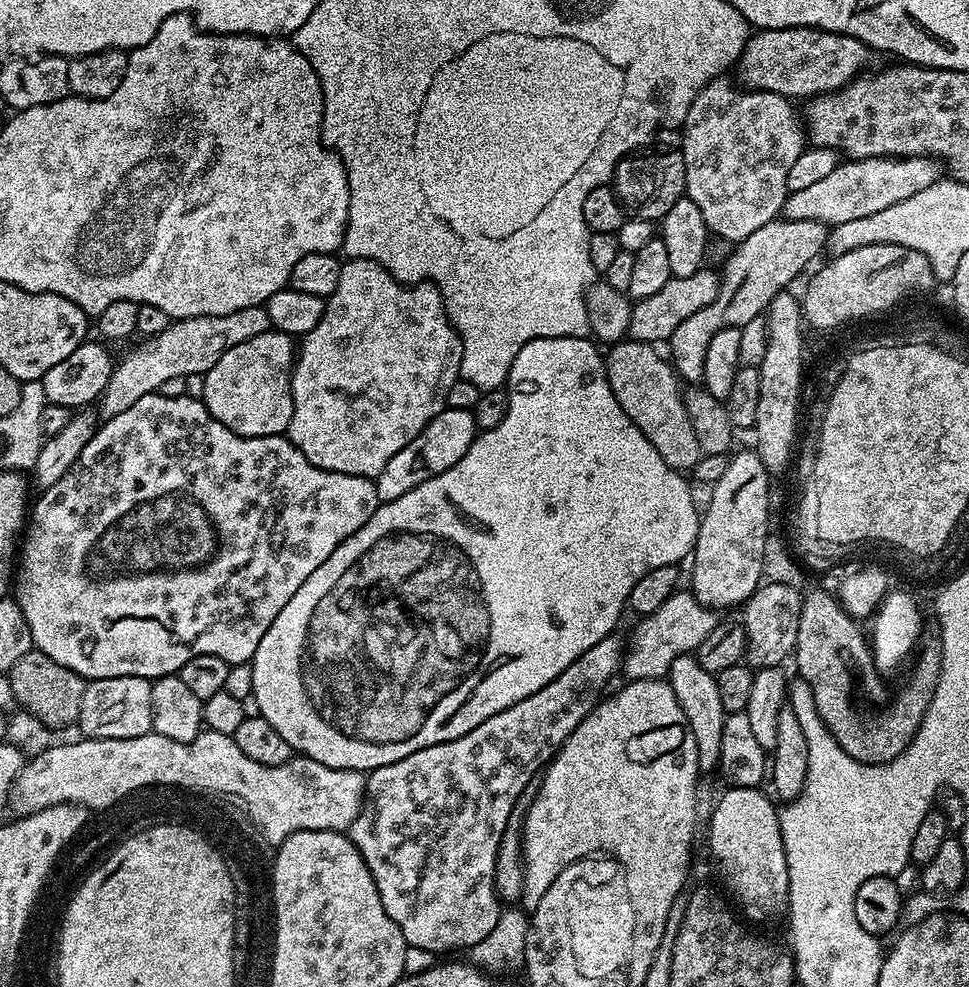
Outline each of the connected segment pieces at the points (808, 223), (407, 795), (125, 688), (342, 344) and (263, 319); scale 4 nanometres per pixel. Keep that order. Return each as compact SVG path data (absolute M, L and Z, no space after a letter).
M783 218L766 222L766 226L754 230L750 238L739 241L719 273L720 289L714 302L698 310L698 314L690 314L690 318L674 330L670 363L677 377L685 385L699 385L706 370L706 346L710 346L710 338L714 338L718 330L741 329L746 322L761 316L771 300L789 287L791 280L805 275L804 267L823 253L826 241L828 228L818 221Z
M613 634L590 646L590 650L570 662L554 682L530 694L530 698L514 702L514 706L494 714L494 718L486 718L486 722L474 726L470 734L462 734L462 738L438 746L426 746L398 762L367 773L364 804L352 823L350 839L374 878L386 914L390 914L398 930L402 930L409 949L470 950L497 925L502 901L496 895L494 866L498 862L498 842L502 842L508 820L517 811L516 799L527 790L532 779L537 779L541 769L560 751L586 714L600 703L612 675L621 671L626 644L618 637Z
M145 676L89 680L84 685L78 728L89 740L138 738L152 731L152 681Z
M345 259L340 265L338 286L334 286L334 294L330 294L324 301L324 313L318 318L317 325L302 337L298 344L298 351L294 356L292 369L292 417L286 433L292 445L314 466L324 472L341 472L355 476L374 478L418 434L430 421L443 412L446 407L446 398L450 394L450 386L461 379L462 342L454 325L448 321L444 312L444 300L435 284L421 282L418 284L401 284L389 274L380 264L372 260Z
M264 306L234 310L234 314L172 320L161 333L145 339L141 348L136 348L129 356L124 356L121 360L119 357L115 361L104 387L103 415L110 417L122 414L122 410L134 406L138 398L153 395L162 386L162 382L167 382L170 378L186 378L190 374L209 372L212 364L218 362L226 350L234 350L234 346L269 331L269 328L268 309Z

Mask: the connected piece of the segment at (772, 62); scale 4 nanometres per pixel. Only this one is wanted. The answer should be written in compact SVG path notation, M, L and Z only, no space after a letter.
M766 28L748 37L738 61L739 83L748 90L773 92L789 98L824 96L828 92L839 92L861 75L869 67L868 55L870 49L867 44L858 38L839 36L837 32L824 32L820 28Z

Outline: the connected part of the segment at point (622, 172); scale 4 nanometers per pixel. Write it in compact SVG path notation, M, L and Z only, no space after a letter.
M640 150L631 156L623 156L614 170L610 184L620 200L621 208L629 217L659 222L663 220L666 210L670 210L670 206L674 206L674 202L678 202L678 198L685 195L686 162L684 155L679 150L672 150L672 152L648 151L652 150Z

